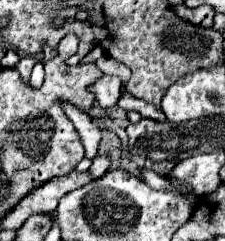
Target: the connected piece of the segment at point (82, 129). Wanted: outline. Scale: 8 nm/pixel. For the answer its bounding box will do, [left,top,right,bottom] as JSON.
[61,102,101,160]

